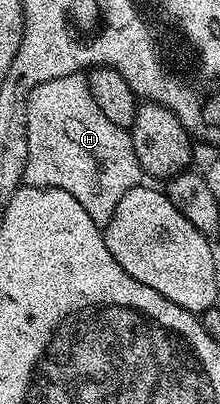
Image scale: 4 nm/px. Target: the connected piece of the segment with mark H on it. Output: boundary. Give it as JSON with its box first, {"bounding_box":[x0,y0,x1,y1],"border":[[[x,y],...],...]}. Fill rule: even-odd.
{"bounding_box":[23,74,141,224],"border":[[[86,74],[57,77],[53,81],[39,83],[27,99],[25,130],[29,141],[29,157],[25,161],[23,183],[29,187],[61,189],[77,197],[77,201],[81,201],[81,209],[85,209],[95,223],[107,224],[121,197],[125,197],[129,189],[140,186],[141,172],[137,153],[133,153],[131,132],[128,128],[113,125],[113,121],[101,113],[97,101],[93,101],[93,93],[89,93]]]}

